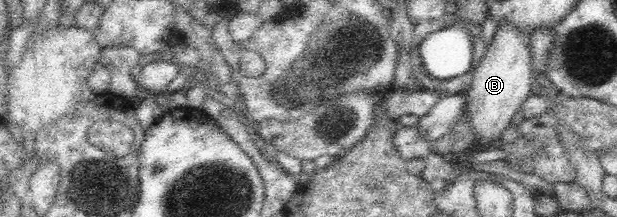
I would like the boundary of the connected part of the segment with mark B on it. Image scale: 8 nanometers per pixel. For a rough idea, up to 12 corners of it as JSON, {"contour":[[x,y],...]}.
{"contour":[[502,23],[472,70],[468,120],[489,146],[535,92],[527,34]]}

